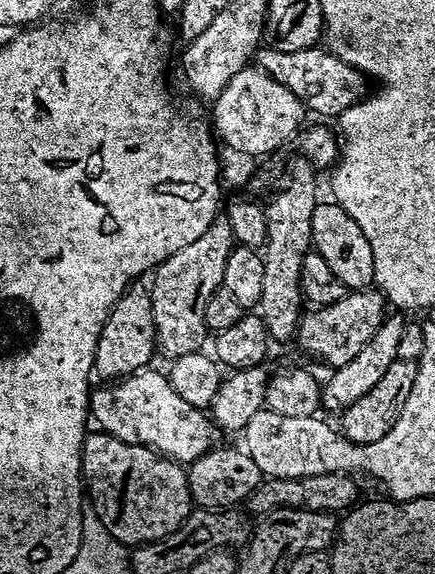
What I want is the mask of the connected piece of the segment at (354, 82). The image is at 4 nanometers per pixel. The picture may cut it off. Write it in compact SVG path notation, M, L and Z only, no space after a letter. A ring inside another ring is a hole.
M263 46L256 55L257 66L266 71L280 85L292 89L296 97L306 106L307 112L318 115L331 115L337 117L352 105L361 103L367 98L367 76L362 74L352 64L340 61L325 46L296 49L296 53L280 53L276 49Z

